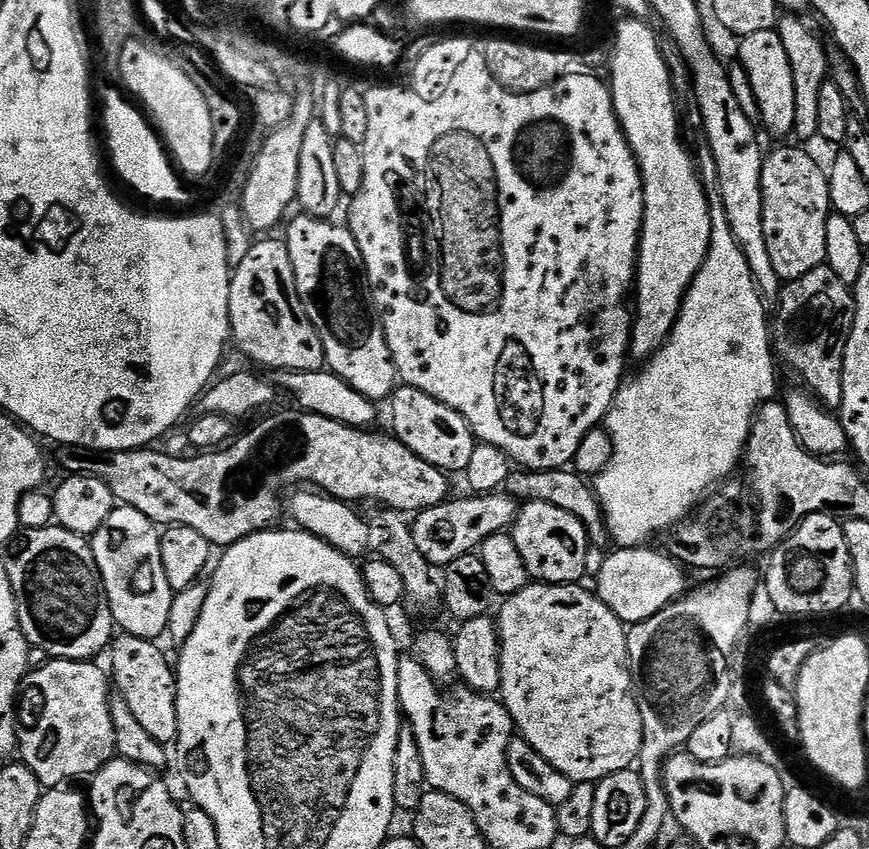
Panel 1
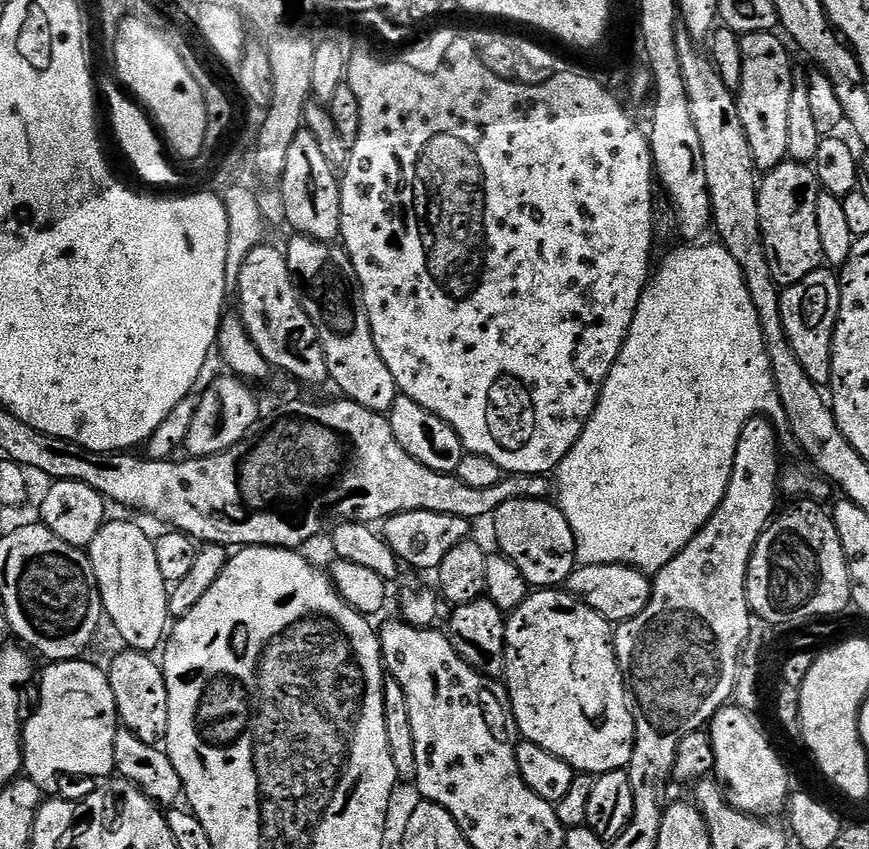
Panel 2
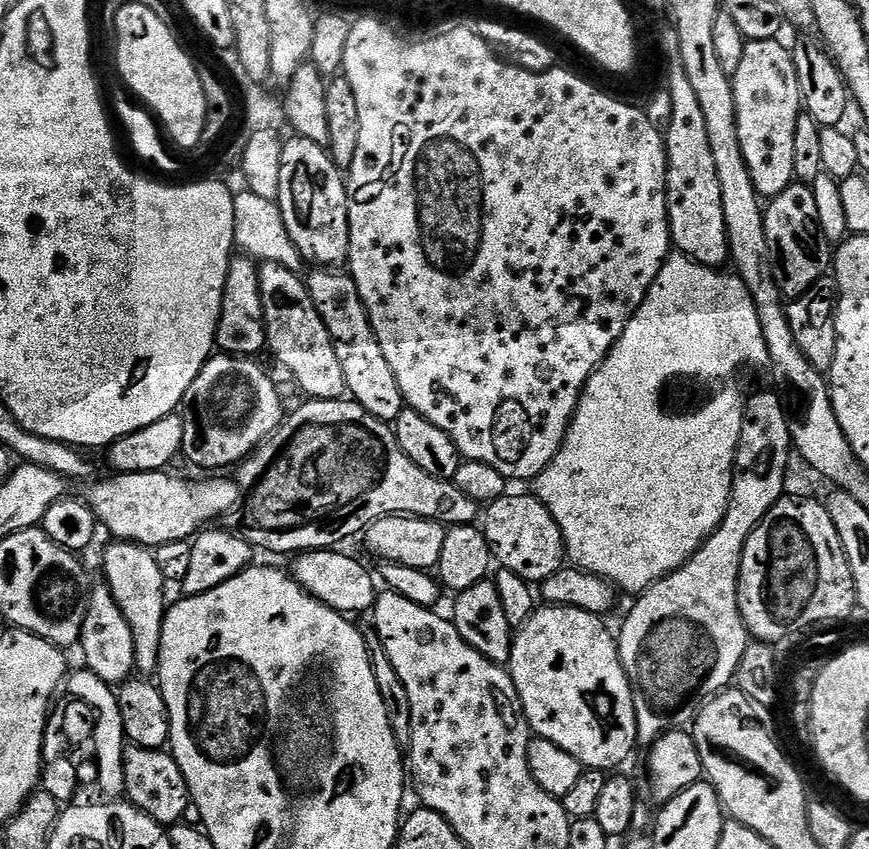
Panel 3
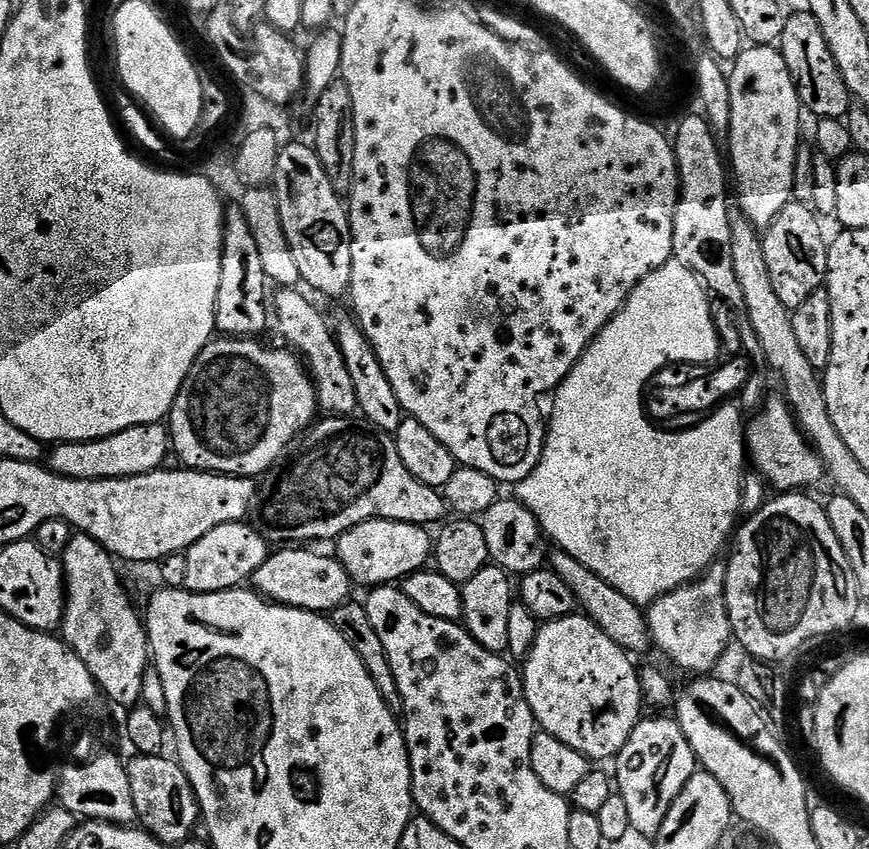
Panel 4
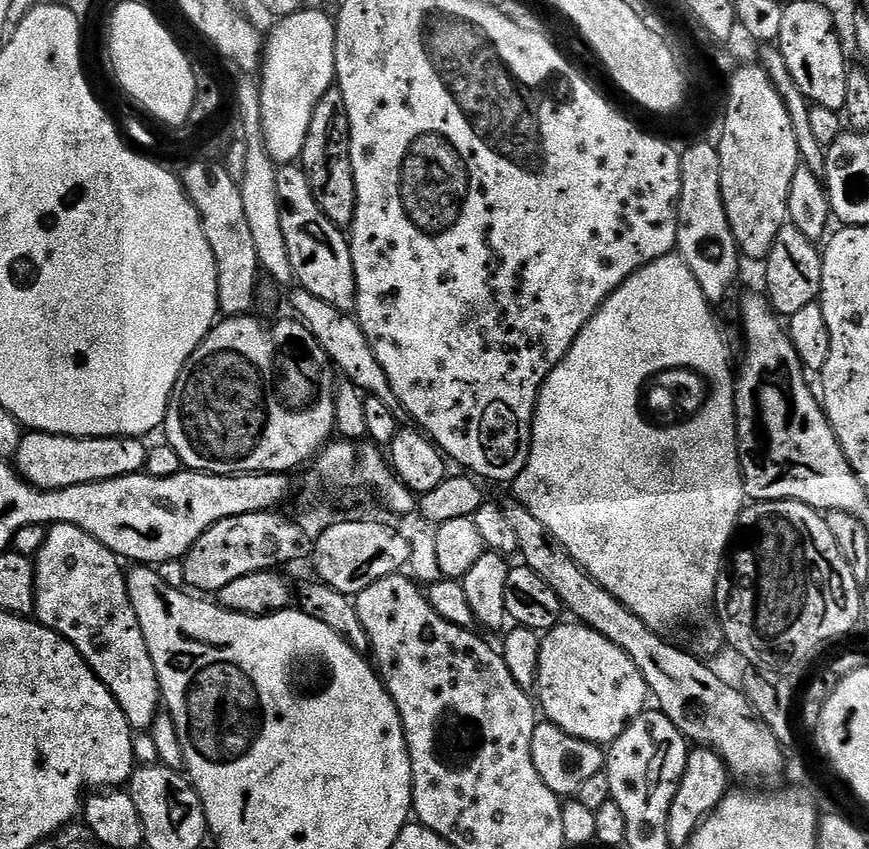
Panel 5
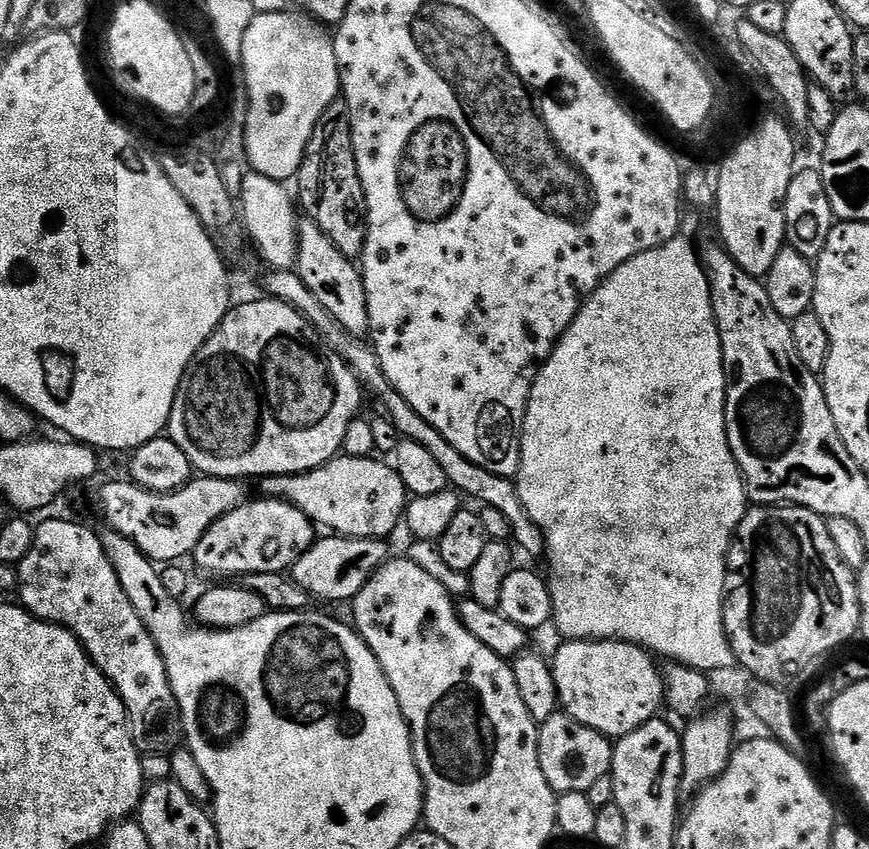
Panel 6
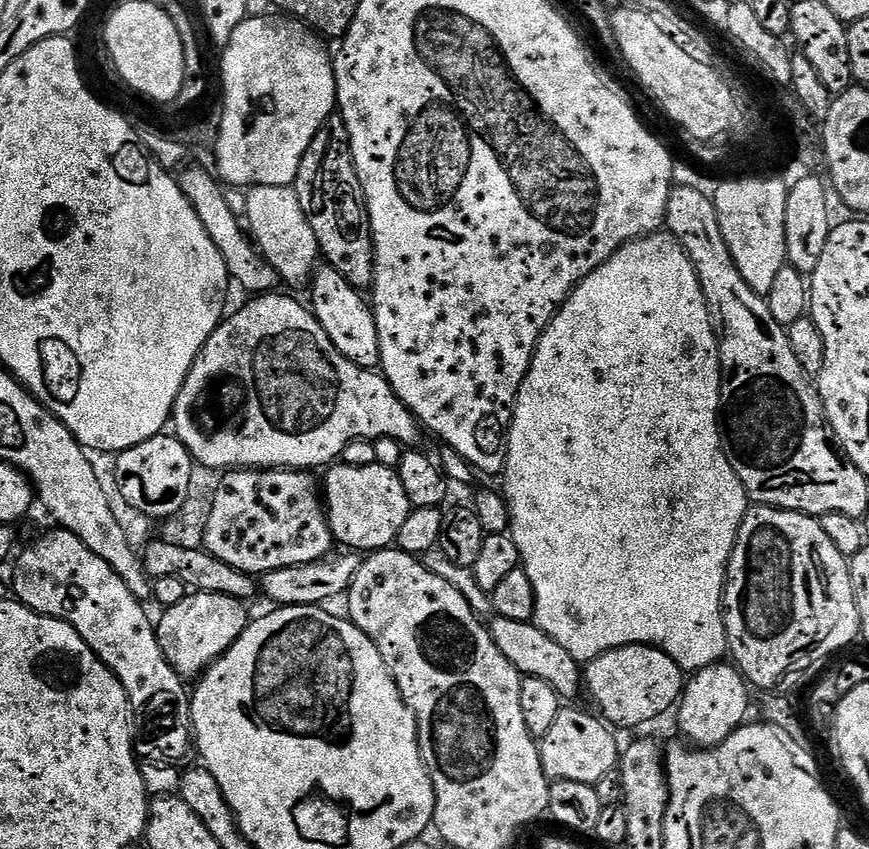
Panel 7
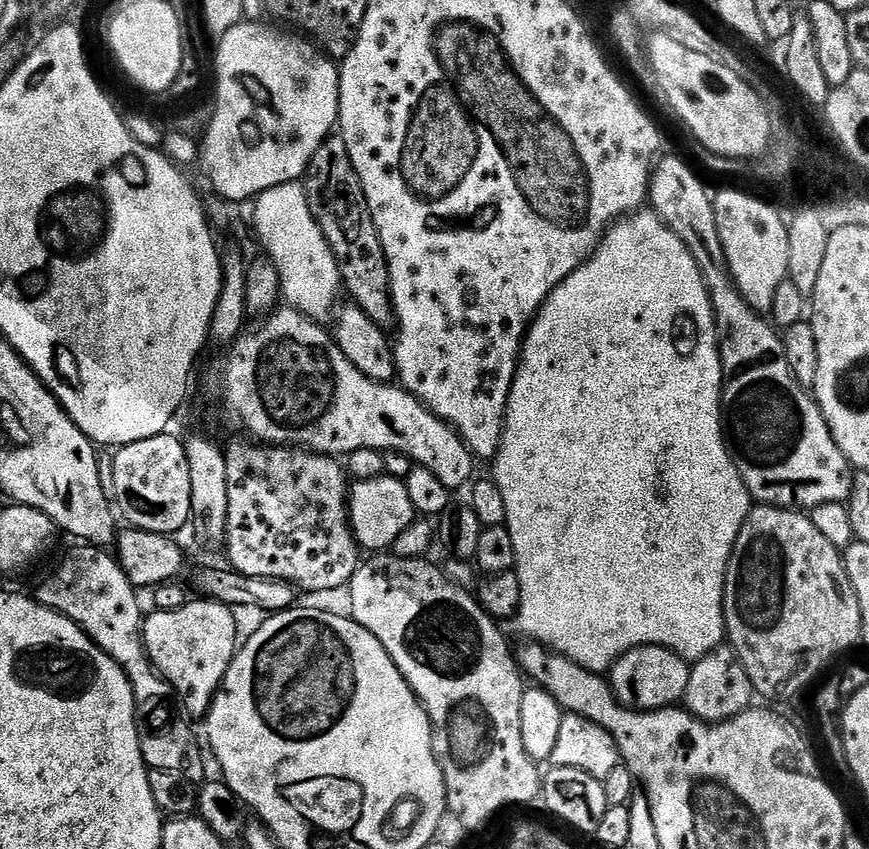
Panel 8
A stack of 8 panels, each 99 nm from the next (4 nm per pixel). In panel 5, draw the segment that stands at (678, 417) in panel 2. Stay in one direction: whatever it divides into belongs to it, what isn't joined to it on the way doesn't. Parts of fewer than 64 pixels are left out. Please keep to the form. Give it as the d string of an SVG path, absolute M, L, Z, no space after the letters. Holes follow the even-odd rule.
M669 254L658 258L639 268L630 278L626 278L626 282L622 282L622 286L618 286L618 290L614 290L606 297L600 309L590 318L590 322L586 322L586 326L580 331L578 338L574 338L574 346L570 346L570 350L562 358L562 362L558 362L558 366L554 366L554 370L548 375L544 385L540 387L540 396L536 399L536 413L532 419L530 454L526 458L526 466L516 475L514 481L515 499L519 500L522 506L526 506L526 510L530 510L530 514L534 514L534 518L538 518L538 522L542 522L542 526L546 526L546 530L550 530L550 534L554 534L554 538L558 538L558 542L562 542L562 546L566 546L570 558L574 558L574 562L578 562L578 566L582 566L582 570L586 570L586 574L590 574L590 578L594 578L594 582L598 582L598 586L602 586L602 590L610 590L610 594L614 594L614 598L618 598L618 602L622 602L622 606L634 610L634 614L638 614L638 618L642 618L642 622L646 622L646 626L650 626L661 634L668 634L671 628L678 627L683 620L690 619L695 612L702 611L707 604L709 607L715 601L716 586L722 575L722 569L725 567L726 557L730 552L736 523L739 522L746 507L744 475L740 473L740 455L736 441L736 382L728 381L728 376L734 371L734 368L724 368L724 352L728 348L720 348L720 339L725 336L725 333L722 328L716 325L712 312L714 312L713 305L709 304L707 298L702 294L702 286L698 286L698 278L694 278L690 266L686 266L686 262L679 254ZM667 364L693 364L695 368L700 368L700 372L708 372L708 376L712 376L712 385L716 387L716 392L712 395L712 404L708 404L708 408L704 408L704 412L700 412L700 416L696 416L696 420L692 420L692 424L684 424L684 428L672 428L672 432L660 432L660 428L648 428L648 424L644 424L644 420L640 420L640 416L644 416L644 412L648 412L648 408L636 408L636 388L640 388L640 380L644 380L644 376L648 376L648 372L656 372L656 368L664 368Z

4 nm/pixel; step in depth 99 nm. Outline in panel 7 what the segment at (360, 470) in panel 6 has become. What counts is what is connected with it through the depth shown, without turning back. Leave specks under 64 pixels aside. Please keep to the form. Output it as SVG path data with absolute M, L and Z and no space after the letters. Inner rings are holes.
M340 462L329 467L327 472L328 477L322 480L322 500L326 505L328 525L332 527L333 541L337 545L345 544L348 547L345 549L356 554L371 554L393 547L398 530L402 530L413 510L402 487L399 471L378 463L350 466Z

